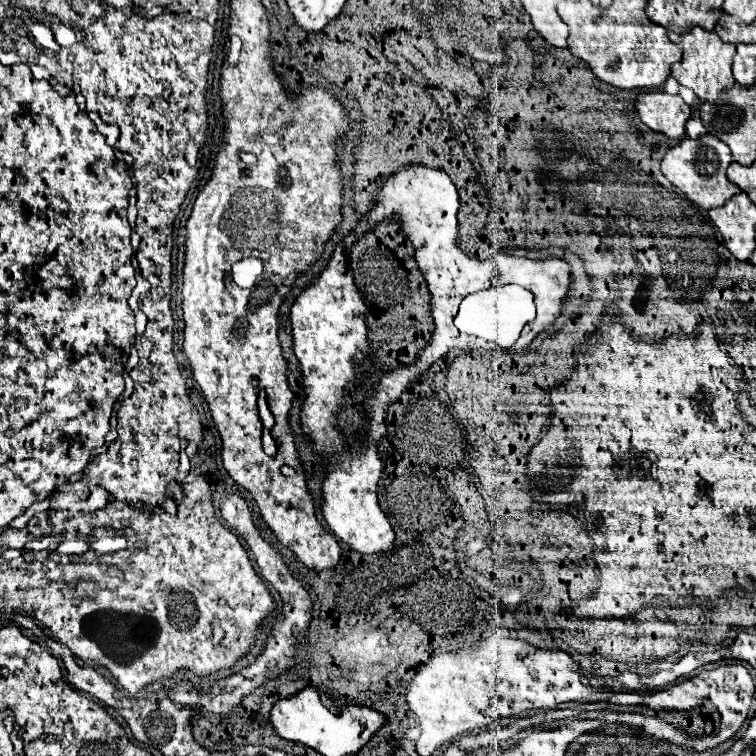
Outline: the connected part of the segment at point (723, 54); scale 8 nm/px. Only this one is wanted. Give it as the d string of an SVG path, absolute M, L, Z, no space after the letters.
M691 28L689 32L681 34L681 44L683 58L671 66L671 76L685 88L691 88L701 100L715 102L725 88L731 88L735 84L731 72L735 46L723 42L717 32L707 32L703 28Z

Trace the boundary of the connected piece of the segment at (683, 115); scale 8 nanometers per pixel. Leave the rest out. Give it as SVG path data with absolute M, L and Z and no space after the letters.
M643 92L637 96L635 108L641 120L655 132L663 132L669 138L685 136L685 122L691 118L693 108L685 104L681 96L665 92Z

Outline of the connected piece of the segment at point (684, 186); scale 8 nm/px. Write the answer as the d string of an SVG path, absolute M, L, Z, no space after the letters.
M703 134L699 138L683 138L675 148L671 148L663 162L661 170L667 176L667 180L677 186L693 204L697 204L703 210L711 210L717 206L723 206L733 194L739 192L737 184L733 184L727 178L727 166L731 164L731 152L729 146L725 146L717 136Z

